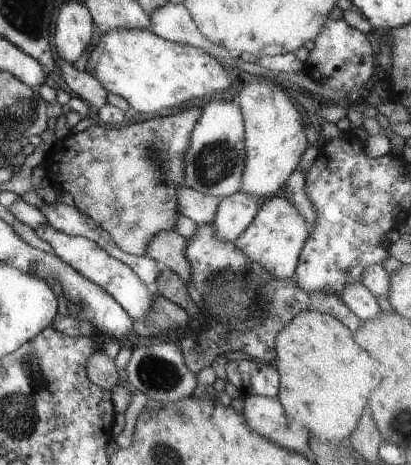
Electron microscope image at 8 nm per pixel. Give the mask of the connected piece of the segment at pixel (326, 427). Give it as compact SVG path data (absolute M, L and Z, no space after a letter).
M319 310L299 312L277 334L275 363L280 373L277 399L284 407L288 421L294 427L307 428L309 435L333 443L349 441L363 410L368 407L371 391L385 377L385 368L356 342L354 333L340 319Z

